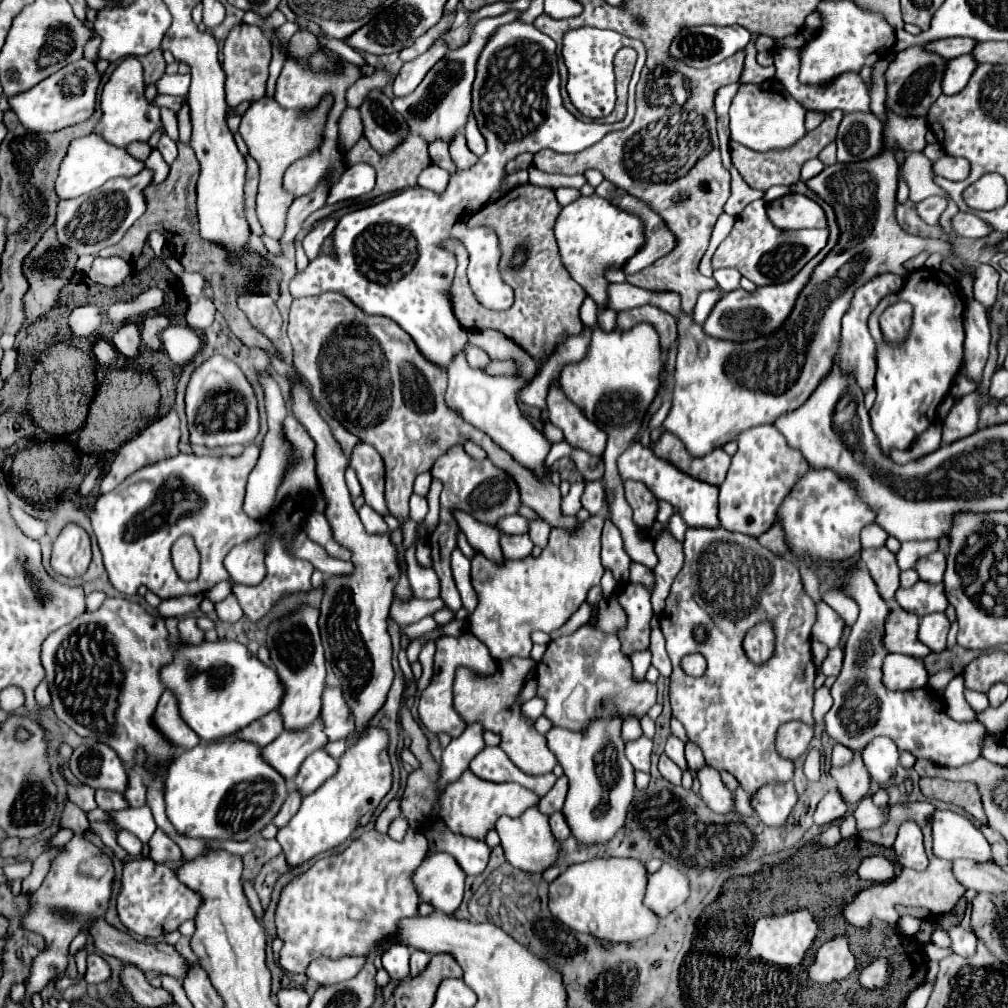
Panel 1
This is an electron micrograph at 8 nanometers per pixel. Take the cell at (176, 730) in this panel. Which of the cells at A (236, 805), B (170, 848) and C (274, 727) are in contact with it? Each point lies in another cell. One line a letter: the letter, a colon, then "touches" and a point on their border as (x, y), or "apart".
A: touches (191, 748)
B: apart
C: apart

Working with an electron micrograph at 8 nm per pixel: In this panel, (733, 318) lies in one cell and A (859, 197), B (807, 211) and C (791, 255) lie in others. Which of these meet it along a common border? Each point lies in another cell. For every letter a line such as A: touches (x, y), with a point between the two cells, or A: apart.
A: touches (799, 293)
B: touches (825, 214)
C: touches (803, 267)

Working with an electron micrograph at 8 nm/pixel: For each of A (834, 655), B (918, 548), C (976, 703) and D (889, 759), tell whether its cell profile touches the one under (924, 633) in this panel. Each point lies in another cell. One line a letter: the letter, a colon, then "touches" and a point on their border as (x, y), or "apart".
A: apart
B: apart
C: apart
D: apart

